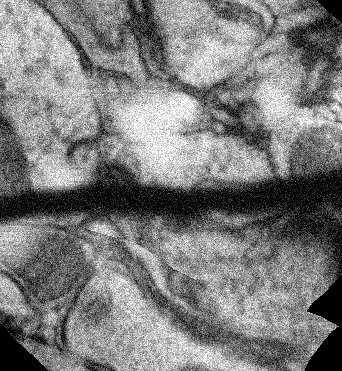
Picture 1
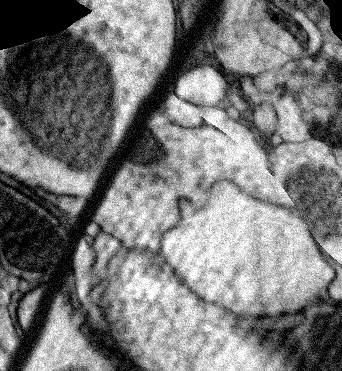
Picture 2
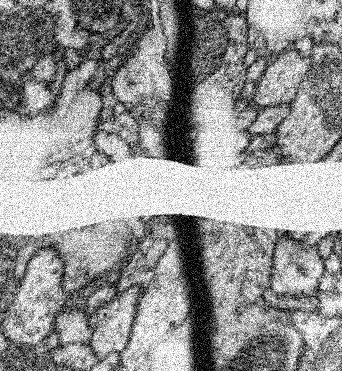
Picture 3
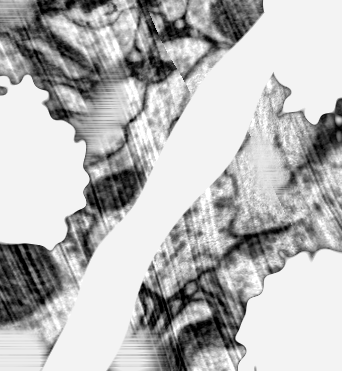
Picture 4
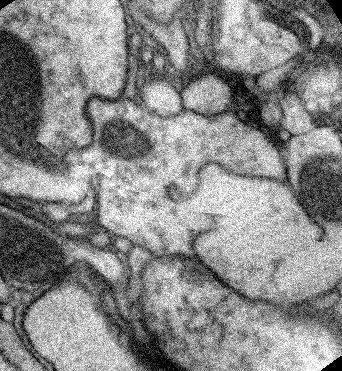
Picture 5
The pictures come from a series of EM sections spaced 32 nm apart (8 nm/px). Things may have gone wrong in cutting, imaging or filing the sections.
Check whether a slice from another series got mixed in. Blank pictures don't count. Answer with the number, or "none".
3

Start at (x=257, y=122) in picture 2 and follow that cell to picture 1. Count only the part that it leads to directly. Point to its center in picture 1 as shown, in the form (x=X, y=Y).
(x=250, y=118)

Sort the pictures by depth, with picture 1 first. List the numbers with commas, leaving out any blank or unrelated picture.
1, 2, 5, 4

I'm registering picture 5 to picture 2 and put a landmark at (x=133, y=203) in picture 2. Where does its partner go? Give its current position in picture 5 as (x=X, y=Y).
(x=160, y=212)

